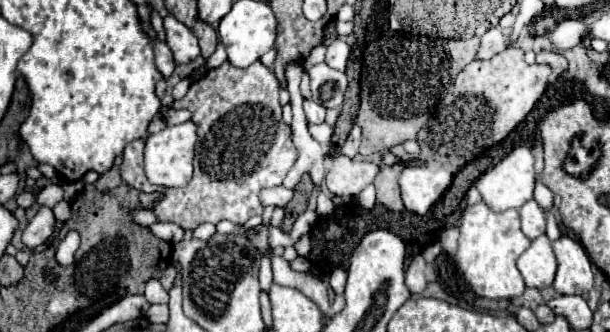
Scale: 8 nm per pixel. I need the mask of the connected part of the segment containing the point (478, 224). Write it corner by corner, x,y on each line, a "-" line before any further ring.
486,203
468,207
460,221
460,239
456,265
476,295
486,299
514,299
526,289
516,267
516,259
530,247
530,239
520,231
520,215
516,209
494,213

